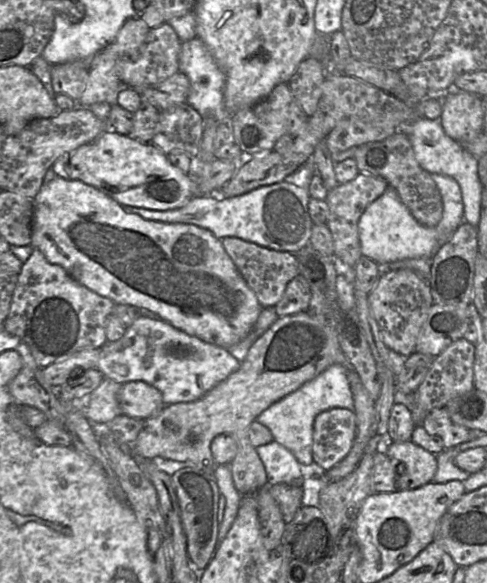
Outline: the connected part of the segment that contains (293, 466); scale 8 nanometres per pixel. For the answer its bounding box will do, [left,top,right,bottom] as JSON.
[255,441,304,488]

